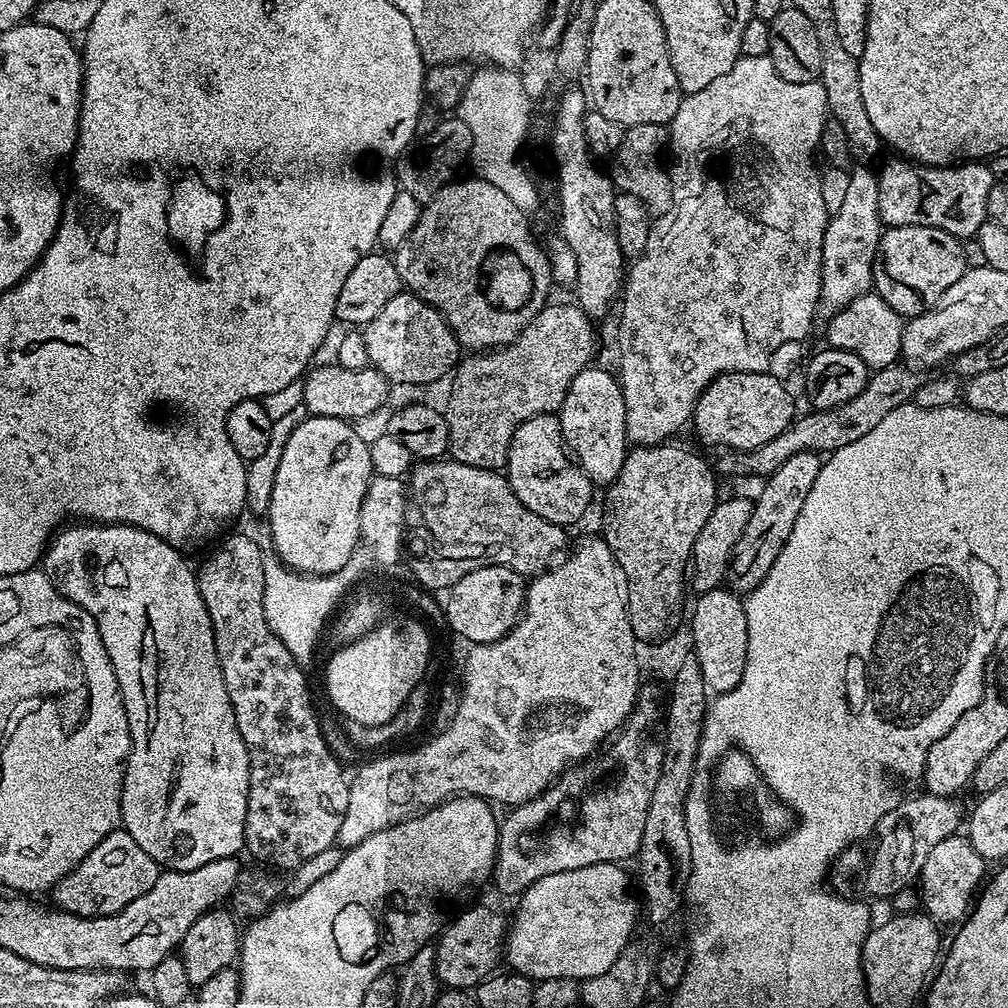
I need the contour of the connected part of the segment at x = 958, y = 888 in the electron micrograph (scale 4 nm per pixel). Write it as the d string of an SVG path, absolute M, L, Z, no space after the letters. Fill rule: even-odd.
M957 834L938 842L938 846L934 846L933 852L926 857L926 866L922 866L920 871L918 891L923 911L940 926L963 921L985 879L984 867L984 857L974 850L967 835Z

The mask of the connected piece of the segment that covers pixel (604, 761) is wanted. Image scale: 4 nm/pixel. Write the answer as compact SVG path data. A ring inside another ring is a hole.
M648 682L641 687L627 722L607 741L606 746L601 747L591 758L564 769L555 784L550 785L542 795L527 800L525 804L515 805L505 820L503 817L494 869L498 891L516 898L534 882L538 882L538 878L546 878L546 874L578 870L582 866L595 864L620 864L639 853L646 814L650 809L664 756L661 737L656 737L656 727L659 729L662 724L662 704L660 706L656 701L660 692L655 686L655 683Z

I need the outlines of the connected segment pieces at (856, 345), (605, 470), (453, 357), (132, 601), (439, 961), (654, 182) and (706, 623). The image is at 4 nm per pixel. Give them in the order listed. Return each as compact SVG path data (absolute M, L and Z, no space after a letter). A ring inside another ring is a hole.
M869 290L863 296L854 298L829 320L832 321L828 324L827 343L833 348L858 354L858 358L862 358L869 369L885 368L901 359L905 321L875 291Z
M586 367L573 378L558 415L560 432L564 436L567 451L574 457L575 463L579 464L580 469L590 477L593 485L607 486L618 478L622 470L622 462L630 451L630 441L626 434L626 402L619 379L613 373L611 376L606 369L596 367Z
M407 290L390 298L382 314L371 320L362 333L369 365L393 385L432 384L444 375L447 377L462 356L460 343L444 321L444 315Z
M76 522L69 526L64 526L57 531L54 539L49 543L43 557L42 568L48 573L48 577L52 579L52 583L56 585L56 589L60 591L66 598L70 598L70 602L74 602L78 606L82 606L82 610L86 610L94 618L94 622L98 626L98 634L102 634L102 646L106 646L106 654L110 654L110 662L114 666L114 674L118 678L118 686L120 693L124 699L124 709L126 710L126 718L128 719L128 729L130 730L130 738L132 739L132 751L128 753L128 759L124 765L124 785L122 786L122 794L120 795L120 818L122 821L123 831L130 834L130 838L134 838L134 842L138 842L138 846L142 846L142 850L146 850L146 854L150 854L150 858L154 858L157 864L165 869L173 872L181 872L182 870L194 870L198 866L206 866L206 862L214 862L218 858L226 858L227 856L236 856L241 849L244 848L244 827L246 826L246 802L248 801L248 787L250 786L250 758L246 750L246 742L242 742L242 734L238 734L238 722L234 722L234 706L230 706L230 694L226 694L226 682L222 678L222 666L218 662L218 654L214 646L214 630L210 622L210 614L206 610L206 602L202 598L202 594L198 590L198 582L196 581L196 572L183 560L181 549L175 548L167 544L162 538L158 538L154 534L150 534L146 530L134 527L133 524L98 524L95 522Z
M468 908L450 924L439 933L434 944L436 979L443 987L445 984L448 987L445 989L448 990L475 989L477 984L493 975L495 968L492 967L501 963L506 939L506 920L492 908Z
M643 124L642 126L634 126L627 129L622 138L622 146L618 146L616 155L611 157L612 172L610 171L610 179L619 191L626 194L634 194L634 198L638 198L638 202L642 202L642 206L646 206L649 213L655 214L657 217L667 217L672 211L672 182L669 173L660 165L660 155L665 155L666 149L670 144L670 132L663 124Z
M721 586L710 590L709 592L699 593L695 597L696 605L691 605L690 627L693 634L692 651L701 667L702 678L705 680L705 686L713 693L729 692L742 682L742 670L746 670L746 610L744 609L744 600L737 593Z

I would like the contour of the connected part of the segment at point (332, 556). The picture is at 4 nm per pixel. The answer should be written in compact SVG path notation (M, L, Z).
M309 415L292 431L290 438L286 438L282 462L278 462L278 474L274 474L274 490L270 494L266 521L272 531L275 555L295 572L326 576L353 563L356 544L361 543L362 498L374 475L369 441L363 440L356 428L355 423L346 420Z

